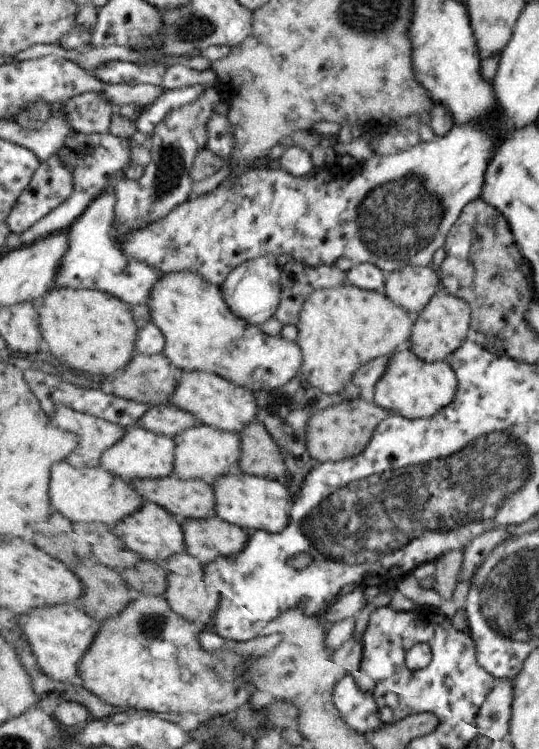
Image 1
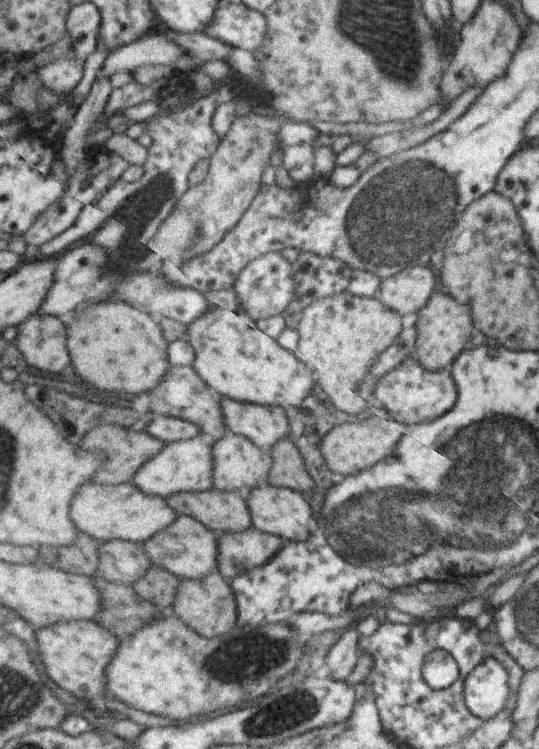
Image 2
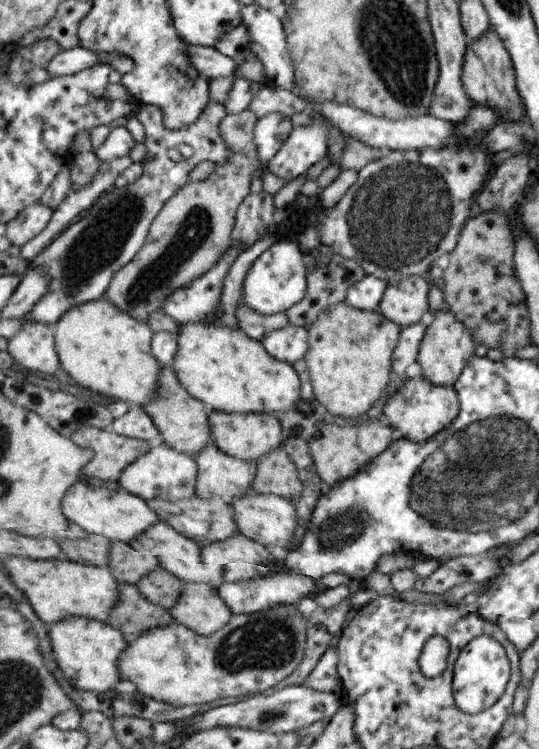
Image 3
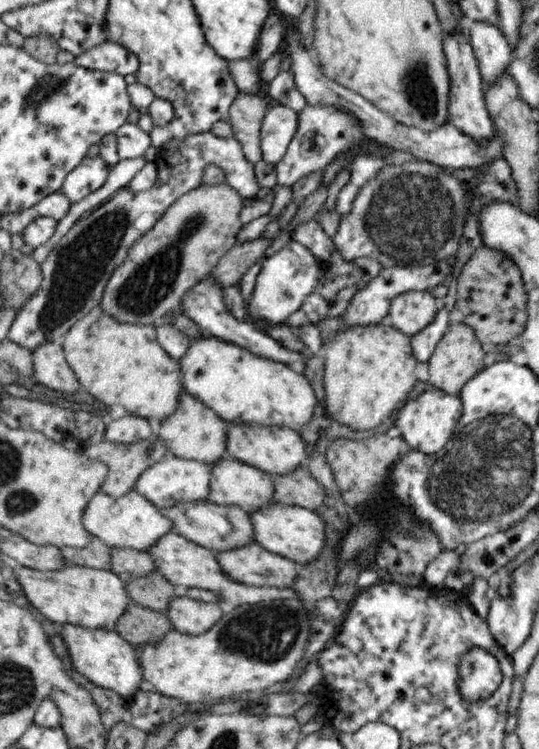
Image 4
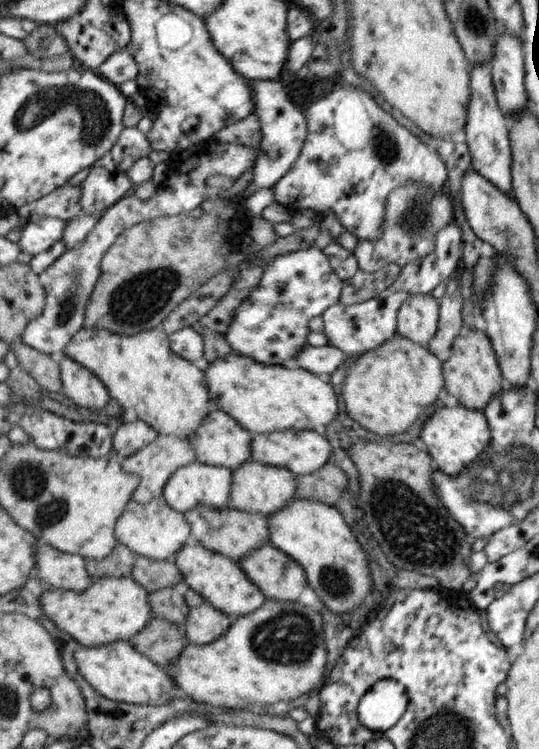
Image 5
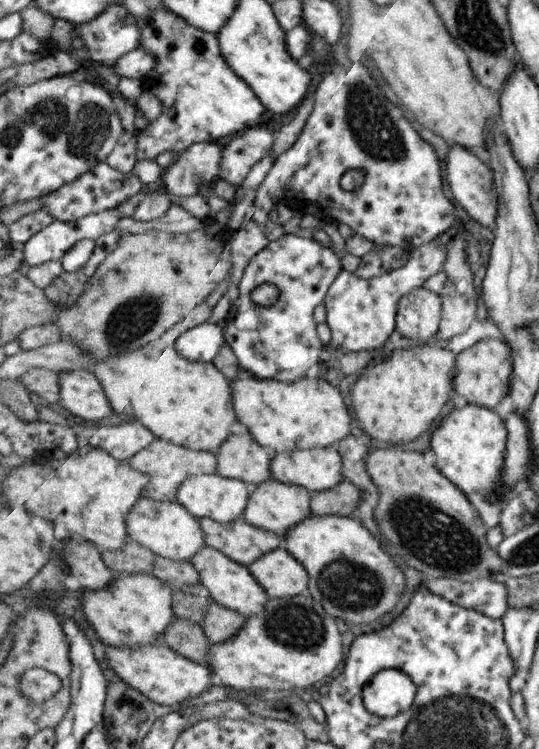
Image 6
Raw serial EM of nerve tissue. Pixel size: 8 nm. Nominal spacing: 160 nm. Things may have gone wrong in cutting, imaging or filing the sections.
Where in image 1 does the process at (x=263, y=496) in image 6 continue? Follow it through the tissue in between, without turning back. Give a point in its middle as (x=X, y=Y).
(x=206, y=453)

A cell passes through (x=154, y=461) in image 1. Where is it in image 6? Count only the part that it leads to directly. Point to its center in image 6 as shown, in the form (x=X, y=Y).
(x=208, y=496)

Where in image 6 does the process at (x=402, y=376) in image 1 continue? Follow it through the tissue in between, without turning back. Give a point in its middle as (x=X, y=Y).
(x=469, y=446)

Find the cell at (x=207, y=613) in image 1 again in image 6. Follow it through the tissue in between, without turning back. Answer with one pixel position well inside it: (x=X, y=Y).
(x=221, y=623)

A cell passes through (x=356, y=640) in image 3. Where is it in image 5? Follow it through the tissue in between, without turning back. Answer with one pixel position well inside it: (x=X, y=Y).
(x=446, y=733)

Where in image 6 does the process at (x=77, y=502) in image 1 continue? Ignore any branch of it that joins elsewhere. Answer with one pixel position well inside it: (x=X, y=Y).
(x=168, y=528)

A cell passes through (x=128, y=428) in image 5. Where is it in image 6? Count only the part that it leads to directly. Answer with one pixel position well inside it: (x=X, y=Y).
(x=126, y=441)

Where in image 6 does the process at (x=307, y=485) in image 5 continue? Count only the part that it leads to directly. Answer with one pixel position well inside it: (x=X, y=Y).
(x=342, y=500)

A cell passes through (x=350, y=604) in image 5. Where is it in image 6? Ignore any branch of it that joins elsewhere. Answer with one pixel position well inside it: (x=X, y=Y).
(x=351, y=574)

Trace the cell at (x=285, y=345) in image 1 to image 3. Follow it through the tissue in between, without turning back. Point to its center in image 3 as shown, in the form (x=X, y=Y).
(x=218, y=361)

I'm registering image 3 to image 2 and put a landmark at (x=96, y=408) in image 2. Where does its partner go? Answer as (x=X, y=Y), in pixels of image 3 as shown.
(x=77, y=400)

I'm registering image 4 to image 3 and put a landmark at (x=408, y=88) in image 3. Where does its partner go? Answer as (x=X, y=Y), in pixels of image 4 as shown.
(x=415, y=91)

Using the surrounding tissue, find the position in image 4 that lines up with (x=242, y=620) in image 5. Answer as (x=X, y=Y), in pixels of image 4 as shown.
(x=238, y=616)

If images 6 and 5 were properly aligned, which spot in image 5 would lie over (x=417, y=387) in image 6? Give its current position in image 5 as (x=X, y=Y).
(x=417, y=395)

